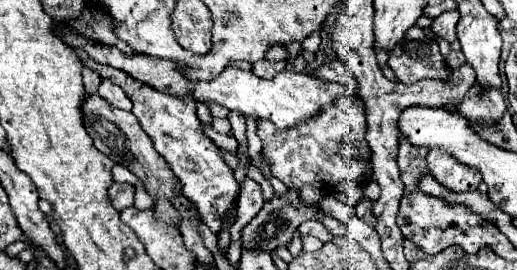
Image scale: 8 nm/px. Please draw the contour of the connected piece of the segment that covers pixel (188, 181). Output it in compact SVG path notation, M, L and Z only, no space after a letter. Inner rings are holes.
M74 51L74 53L78 55L84 67L98 73L104 81L116 83L124 89L128 99L134 103L132 113L140 121L142 129L150 135L156 151L166 159L174 175L180 179L182 195L198 207L202 221L212 231L220 231L224 213L232 207L234 197L238 193L238 183L232 177L232 171L224 163L214 141L202 133L200 121L196 117L196 101L194 99L176 99L176 95L162 93L148 83L140 83L138 79L132 79L132 75L128 75L126 71L116 71L116 67L108 67L106 63L96 63L94 59L88 59L84 51Z

